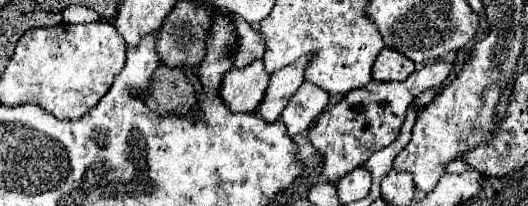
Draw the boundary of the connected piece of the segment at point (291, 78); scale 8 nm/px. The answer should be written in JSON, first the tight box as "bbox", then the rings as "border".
{"bbox":[256,56,310,122],"border":[[[302,56],[296,62],[292,62],[290,66],[274,72],[270,86],[268,86],[268,92],[266,92],[266,98],[262,100],[262,106],[256,112],[262,114],[268,122],[278,120],[280,112],[284,110],[288,100],[302,86],[304,70],[308,64],[310,64],[310,56]]]}

